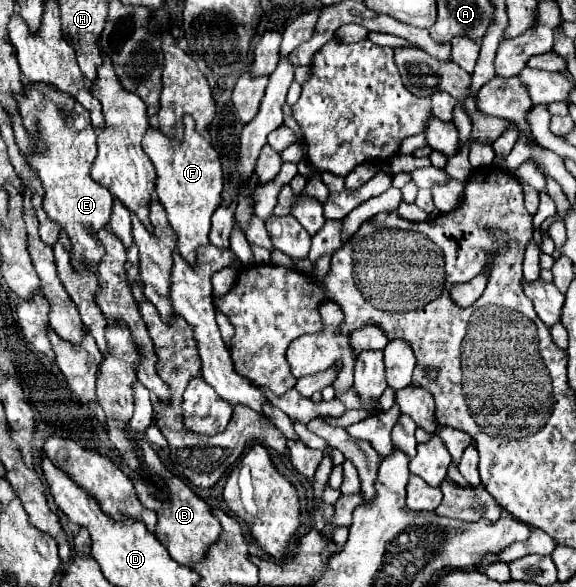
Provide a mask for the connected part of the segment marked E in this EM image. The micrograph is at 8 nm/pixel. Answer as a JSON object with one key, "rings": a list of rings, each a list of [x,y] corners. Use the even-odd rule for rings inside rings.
{"rings":[[[26,83],[26,93],[16,99],[26,129],[32,133],[36,129],[42,131],[40,153],[30,157],[30,165],[46,189],[44,211],[68,233],[72,241],[72,267],[76,271],[98,267],[104,247],[90,229],[96,233],[108,227],[114,197],[90,177],[90,167],[96,159],[96,133],[90,125],[90,115],[68,93],[60,93],[46,83]],[[62,111],[66,111],[66,119]]]}

